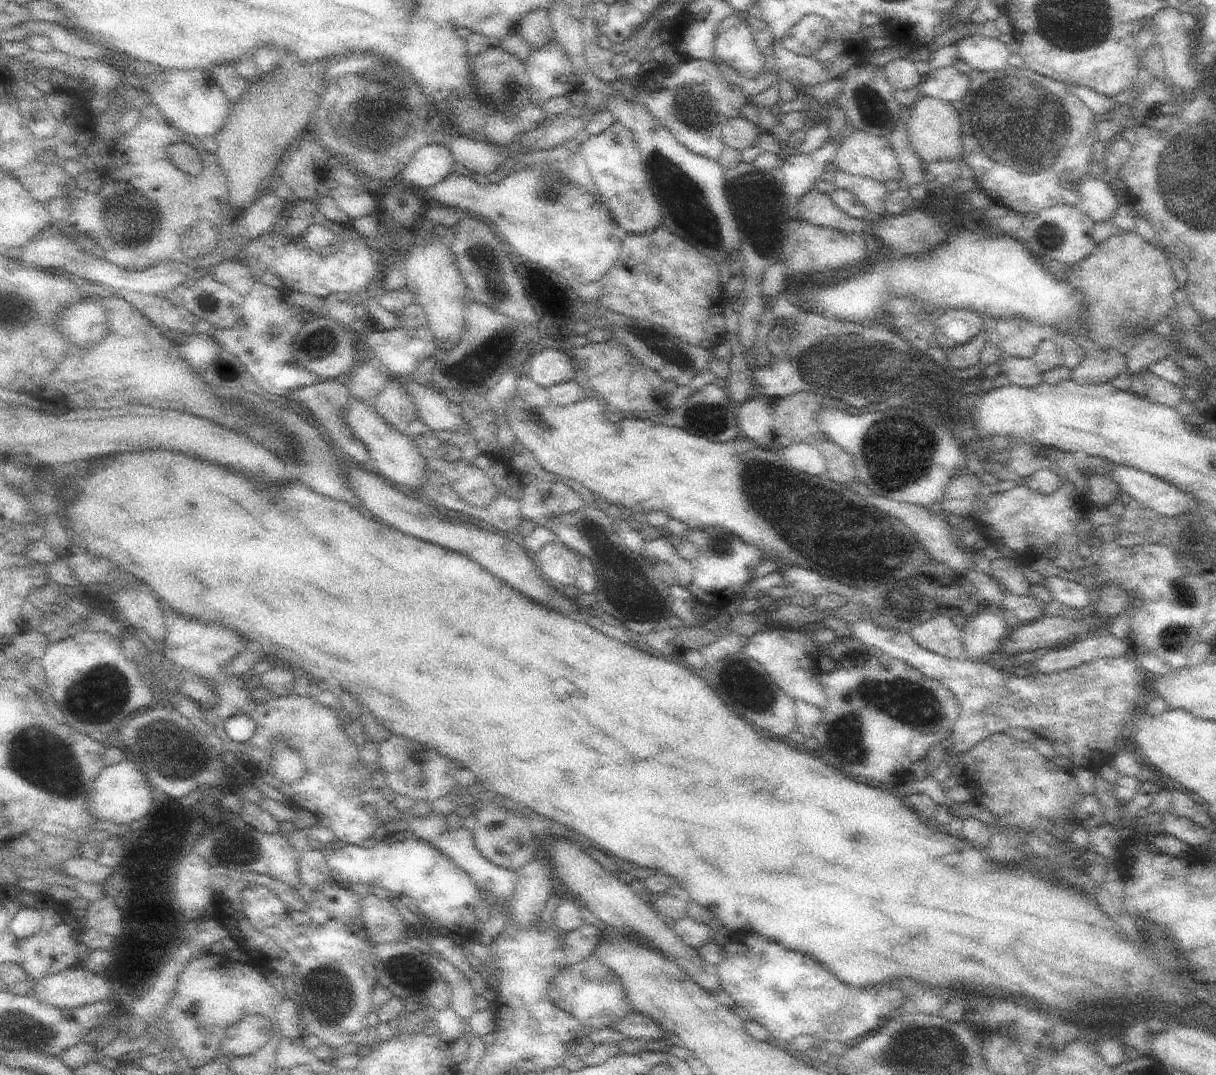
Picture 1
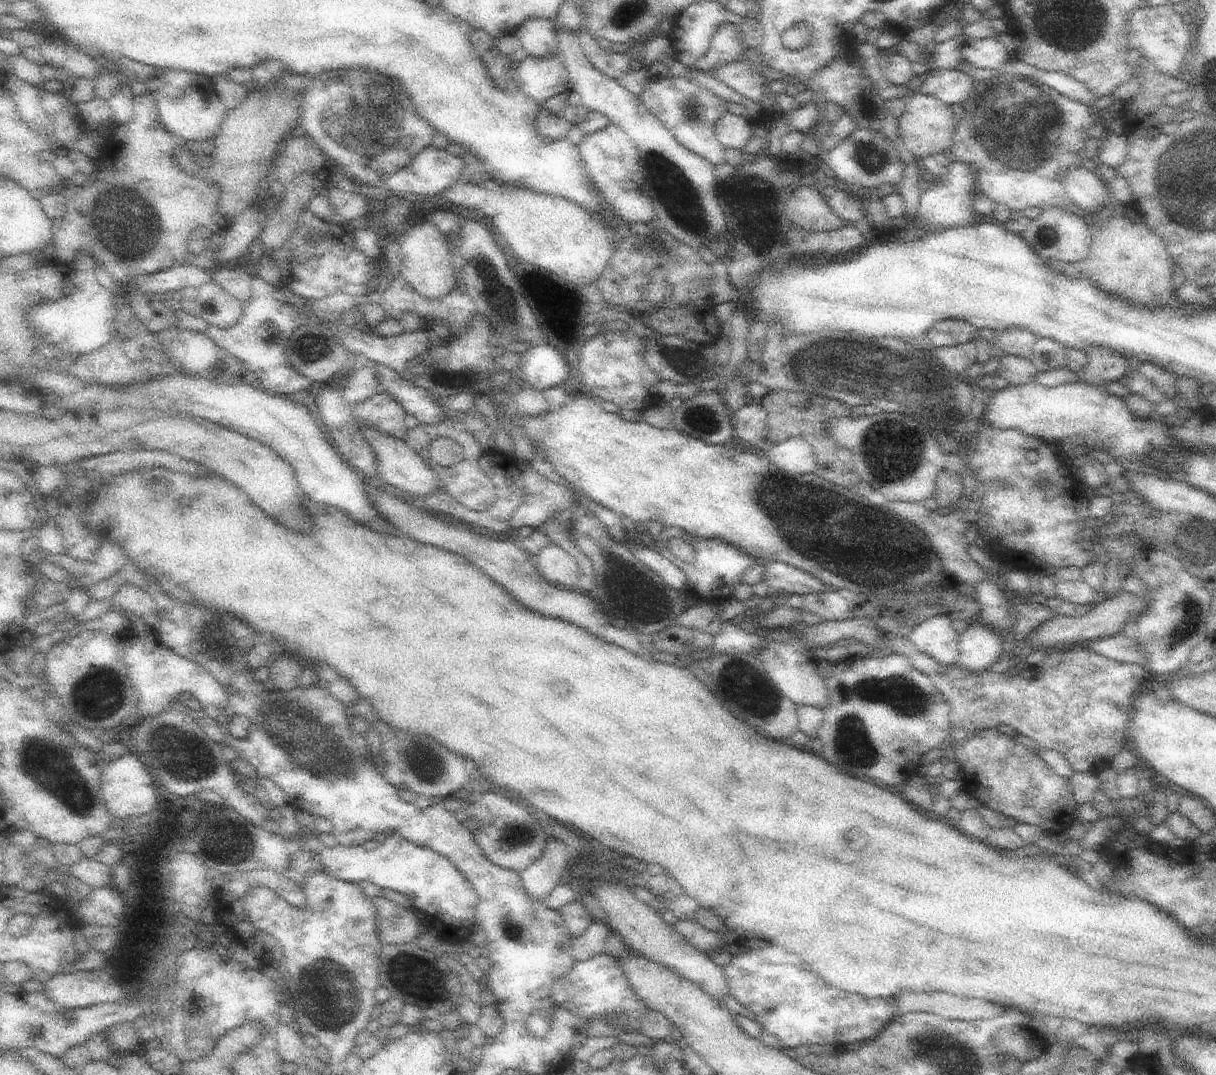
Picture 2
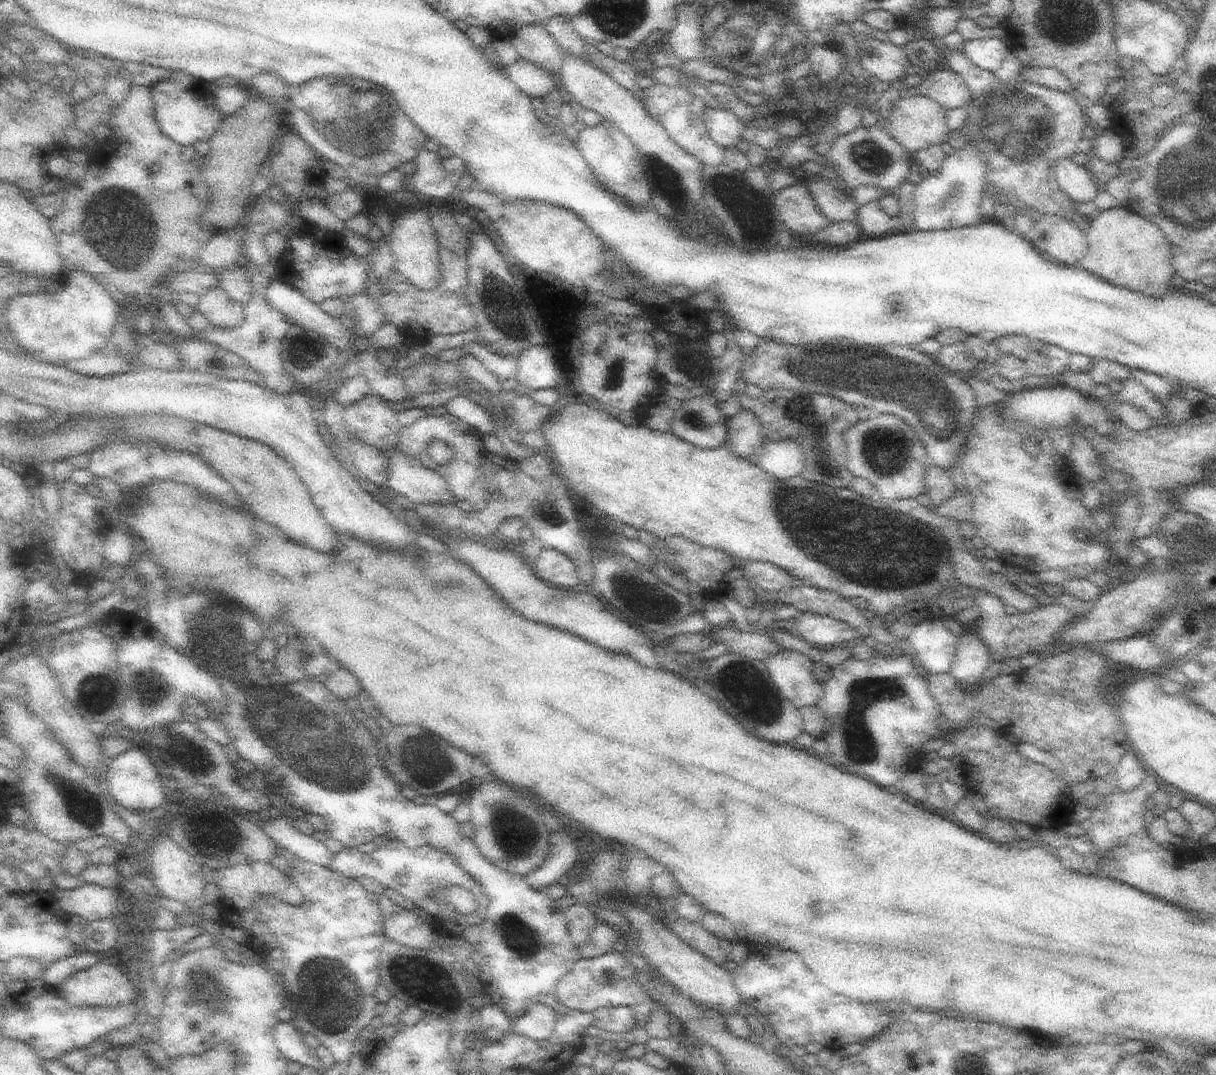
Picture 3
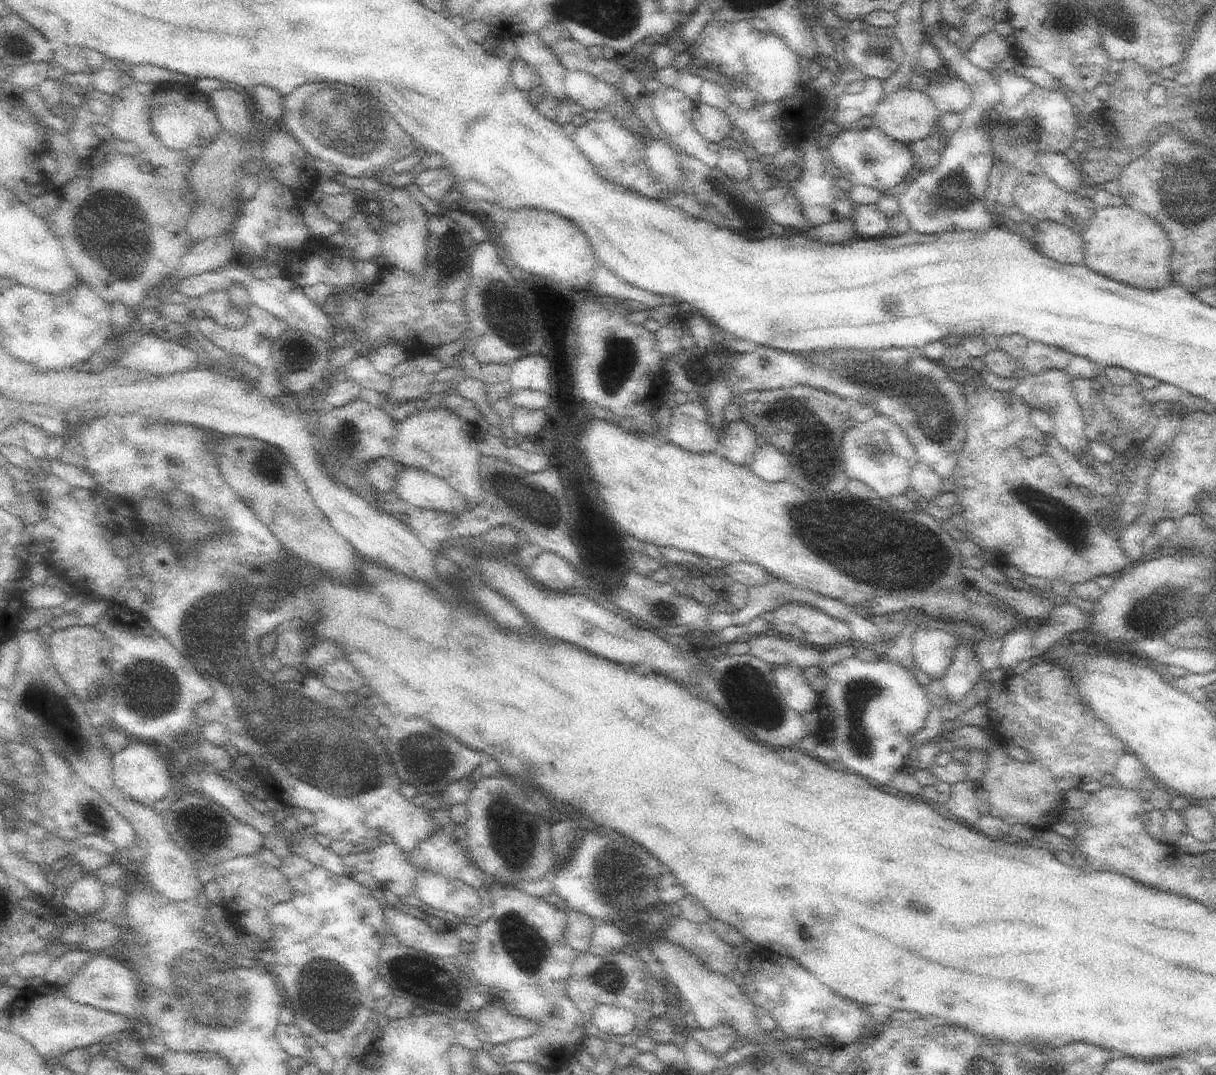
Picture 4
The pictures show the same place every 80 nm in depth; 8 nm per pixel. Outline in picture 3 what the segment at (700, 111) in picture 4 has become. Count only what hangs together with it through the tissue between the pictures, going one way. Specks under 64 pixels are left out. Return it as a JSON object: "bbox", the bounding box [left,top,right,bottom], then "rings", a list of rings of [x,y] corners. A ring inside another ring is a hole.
{"bbox":[705,107,747,149],"rings":[[[707,107],[705,112],[705,125],[710,136],[725,149],[736,147],[744,138],[747,126],[732,111]]]}

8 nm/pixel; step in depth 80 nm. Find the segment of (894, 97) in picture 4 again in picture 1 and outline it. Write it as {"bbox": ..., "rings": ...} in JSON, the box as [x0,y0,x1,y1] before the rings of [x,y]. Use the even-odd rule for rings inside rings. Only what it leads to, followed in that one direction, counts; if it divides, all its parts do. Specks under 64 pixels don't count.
{"bbox":[906,94,963,165],"rings":[[[921,94],[909,108],[910,116],[906,120],[908,138],[924,165],[934,160],[960,161],[963,150],[962,122],[953,104]]]}

